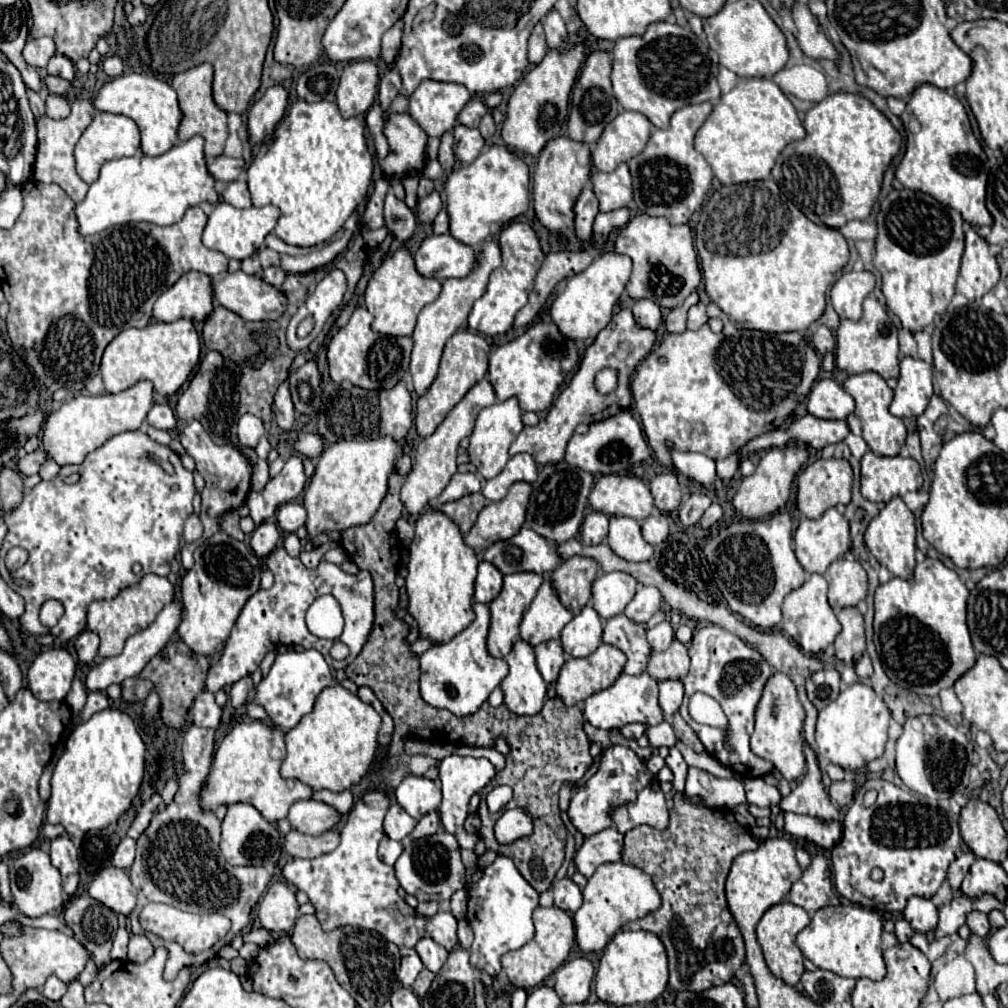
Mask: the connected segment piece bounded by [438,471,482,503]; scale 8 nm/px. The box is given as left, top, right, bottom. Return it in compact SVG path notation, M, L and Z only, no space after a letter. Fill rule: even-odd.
M456 473L450 483L446 485L446 489L438 495L438 503L448 503L448 501L456 501L464 495L470 493L478 493L482 489L482 481L474 475L474 473Z

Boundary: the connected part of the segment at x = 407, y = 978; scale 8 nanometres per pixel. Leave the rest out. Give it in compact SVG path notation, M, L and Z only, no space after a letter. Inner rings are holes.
M418 955L402 957L402 967L400 967L400 973L398 973L400 983L404 987L410 987L422 969L424 969L424 965L422 965L422 961L420 961Z

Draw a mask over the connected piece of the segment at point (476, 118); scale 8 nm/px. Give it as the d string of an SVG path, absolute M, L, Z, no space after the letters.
M474 97L460 113L458 121L466 127L478 127L480 125L480 119L486 115L486 105L482 103L480 97Z

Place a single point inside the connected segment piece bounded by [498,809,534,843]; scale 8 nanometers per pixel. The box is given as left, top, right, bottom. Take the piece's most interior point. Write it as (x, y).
(519, 824)

